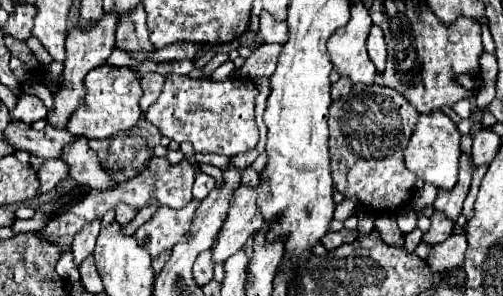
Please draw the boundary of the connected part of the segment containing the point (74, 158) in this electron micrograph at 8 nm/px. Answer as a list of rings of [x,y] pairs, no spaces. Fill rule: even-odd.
[[[76,138],[62,150],[62,160],[70,164],[70,178],[74,178],[78,184],[90,186],[90,188],[112,188],[116,182],[102,170],[96,154],[90,150],[86,138]]]

